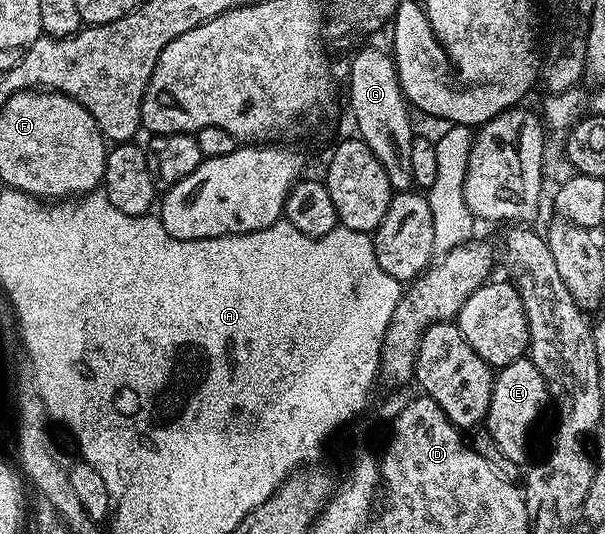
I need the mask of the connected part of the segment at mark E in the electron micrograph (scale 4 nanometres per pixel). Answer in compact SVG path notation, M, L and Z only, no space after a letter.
M529 357L512 361L495 374L492 401L488 405L488 413L484 420L485 430L492 433L500 453L508 457L508 461L519 465L525 464L526 450L530 447L530 430L538 423L542 410L547 410L550 394L546 388L544 377L540 377L540 369Z

